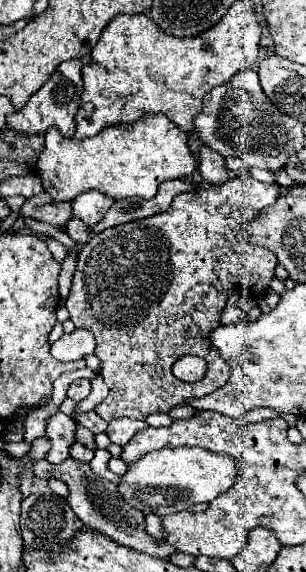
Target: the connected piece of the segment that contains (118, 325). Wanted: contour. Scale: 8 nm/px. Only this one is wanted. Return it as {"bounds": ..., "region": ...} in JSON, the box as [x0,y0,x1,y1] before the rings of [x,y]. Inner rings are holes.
{"bounds":[65,176,279,422],"region":[[[235,176],[221,186],[203,182],[197,184],[195,190],[175,196],[169,210],[109,228],[83,246],[77,256],[77,268],[65,308],[75,328],[91,330],[95,336],[95,356],[101,360],[101,376],[109,386],[109,396],[95,408],[103,420],[111,422],[121,416],[145,420],[147,414],[167,412],[171,406],[211,394],[227,382],[229,366],[213,346],[203,346],[205,336],[219,326],[221,310],[233,292],[255,284],[259,284],[261,290],[269,288],[269,280],[275,276],[277,258],[271,250],[251,246],[241,236],[241,230],[243,222],[251,222],[265,206],[275,204],[279,188],[279,184],[265,184],[243,176]],[[183,354],[197,354],[207,360],[203,380],[183,382],[173,376],[171,366]]]}

